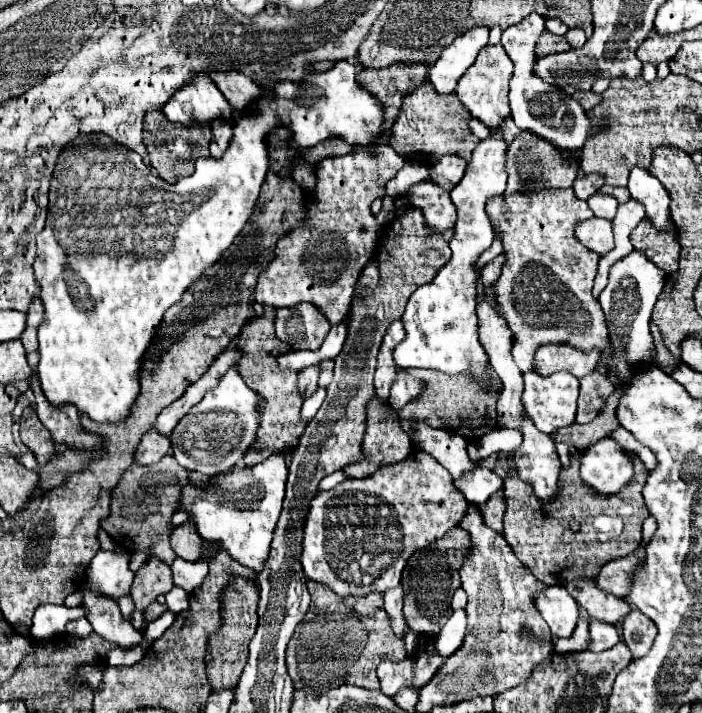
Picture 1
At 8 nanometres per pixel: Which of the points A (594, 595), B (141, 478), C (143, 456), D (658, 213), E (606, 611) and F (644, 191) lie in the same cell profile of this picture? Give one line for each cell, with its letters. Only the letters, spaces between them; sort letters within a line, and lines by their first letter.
A E
B
C
D F

